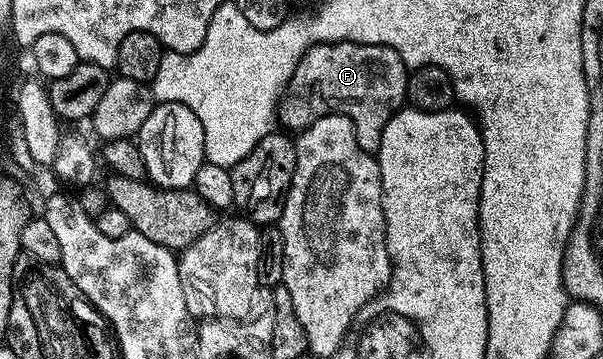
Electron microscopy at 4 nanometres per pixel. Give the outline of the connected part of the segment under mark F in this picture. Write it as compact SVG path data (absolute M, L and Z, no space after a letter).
M315 43L298 61L290 81L284 86L284 94L276 104L275 118L279 126L281 123L285 127L281 127L285 132L299 133L324 115L345 115L350 117L354 125L358 145L376 153L382 145L382 133L390 117L394 117L405 106L409 74L409 68L405 67L400 54L389 47L365 43Z

